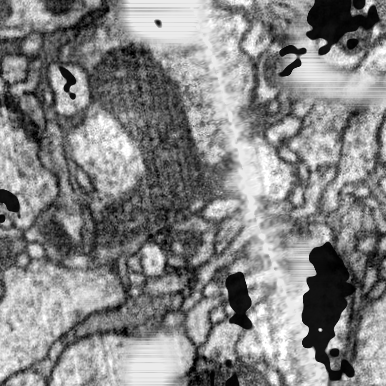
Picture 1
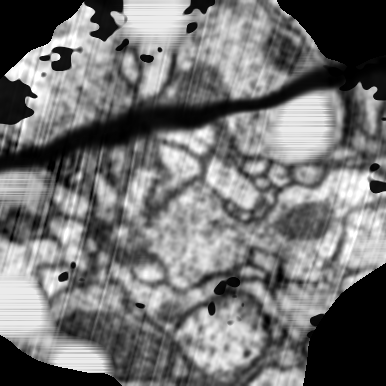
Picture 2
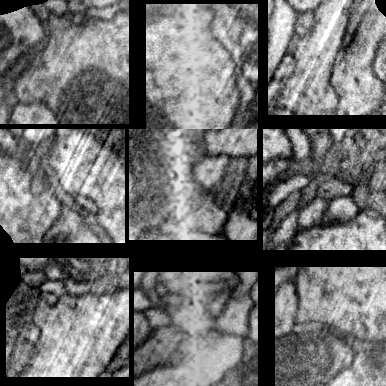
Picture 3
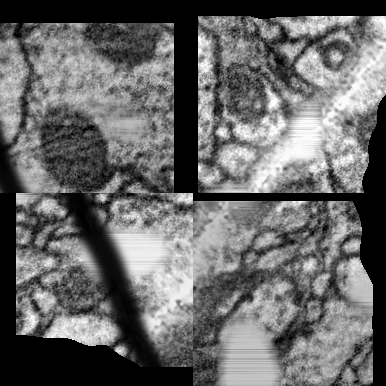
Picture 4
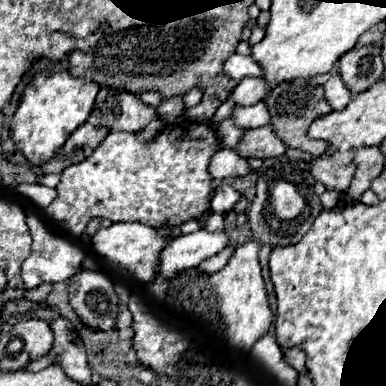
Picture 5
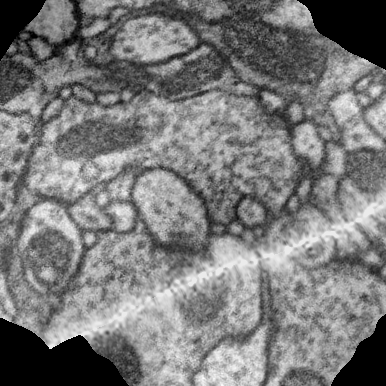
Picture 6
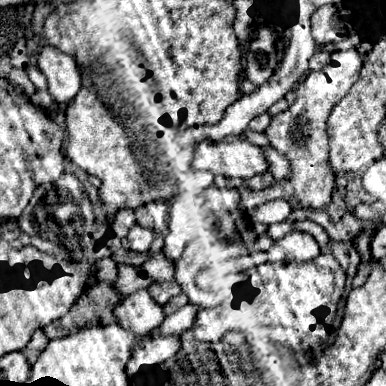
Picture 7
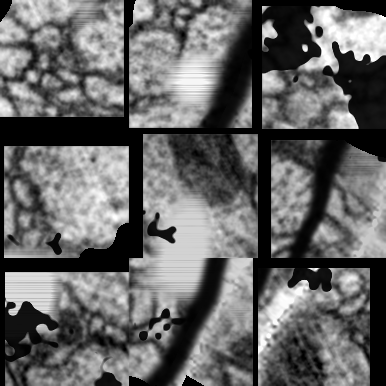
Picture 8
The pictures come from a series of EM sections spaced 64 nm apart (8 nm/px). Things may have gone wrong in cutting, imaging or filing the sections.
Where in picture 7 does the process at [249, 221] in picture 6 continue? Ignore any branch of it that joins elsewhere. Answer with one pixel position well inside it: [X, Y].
[140, 239]

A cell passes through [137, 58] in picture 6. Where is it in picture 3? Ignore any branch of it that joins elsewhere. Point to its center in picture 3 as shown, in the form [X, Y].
[355, 286]

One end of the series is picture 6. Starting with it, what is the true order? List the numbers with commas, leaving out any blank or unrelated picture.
6, 4, 5, 2, 8, 7, 3, 1

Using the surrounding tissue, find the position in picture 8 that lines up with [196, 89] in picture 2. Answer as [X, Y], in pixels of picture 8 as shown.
[218, 173]

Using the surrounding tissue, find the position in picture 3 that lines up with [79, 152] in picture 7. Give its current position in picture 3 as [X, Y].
[74, 184]

